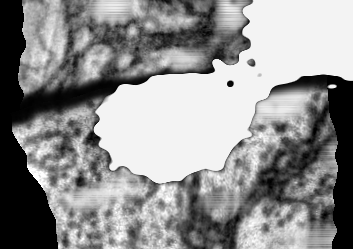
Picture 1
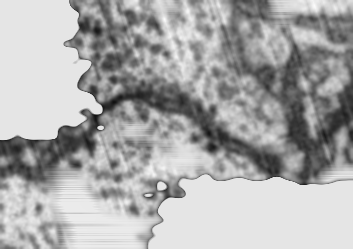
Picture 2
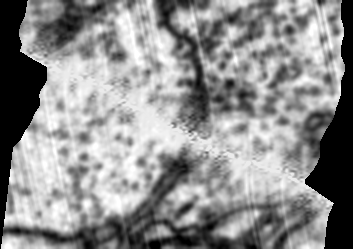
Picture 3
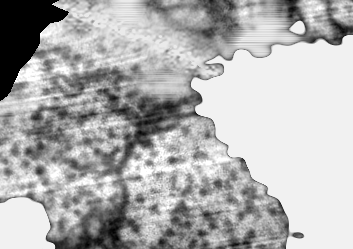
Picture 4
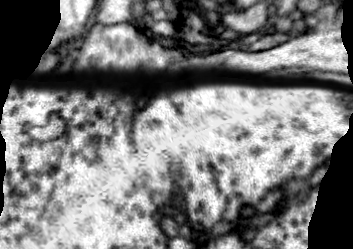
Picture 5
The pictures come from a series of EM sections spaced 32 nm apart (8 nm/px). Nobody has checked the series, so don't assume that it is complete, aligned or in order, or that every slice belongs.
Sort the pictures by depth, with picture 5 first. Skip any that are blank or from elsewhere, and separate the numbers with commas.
5, 2, 1, 4, 3

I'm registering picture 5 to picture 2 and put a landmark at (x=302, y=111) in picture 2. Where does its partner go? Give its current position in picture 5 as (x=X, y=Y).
(x=186, y=45)

